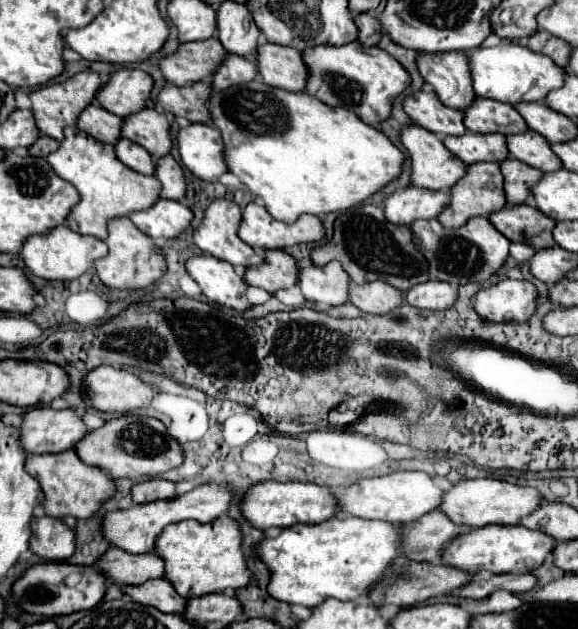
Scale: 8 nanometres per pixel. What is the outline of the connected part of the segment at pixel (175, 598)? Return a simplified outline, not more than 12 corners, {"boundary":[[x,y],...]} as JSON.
{"boundary":[[168,579],[128,587],[126,593],[162,613],[184,613],[180,597]]}

